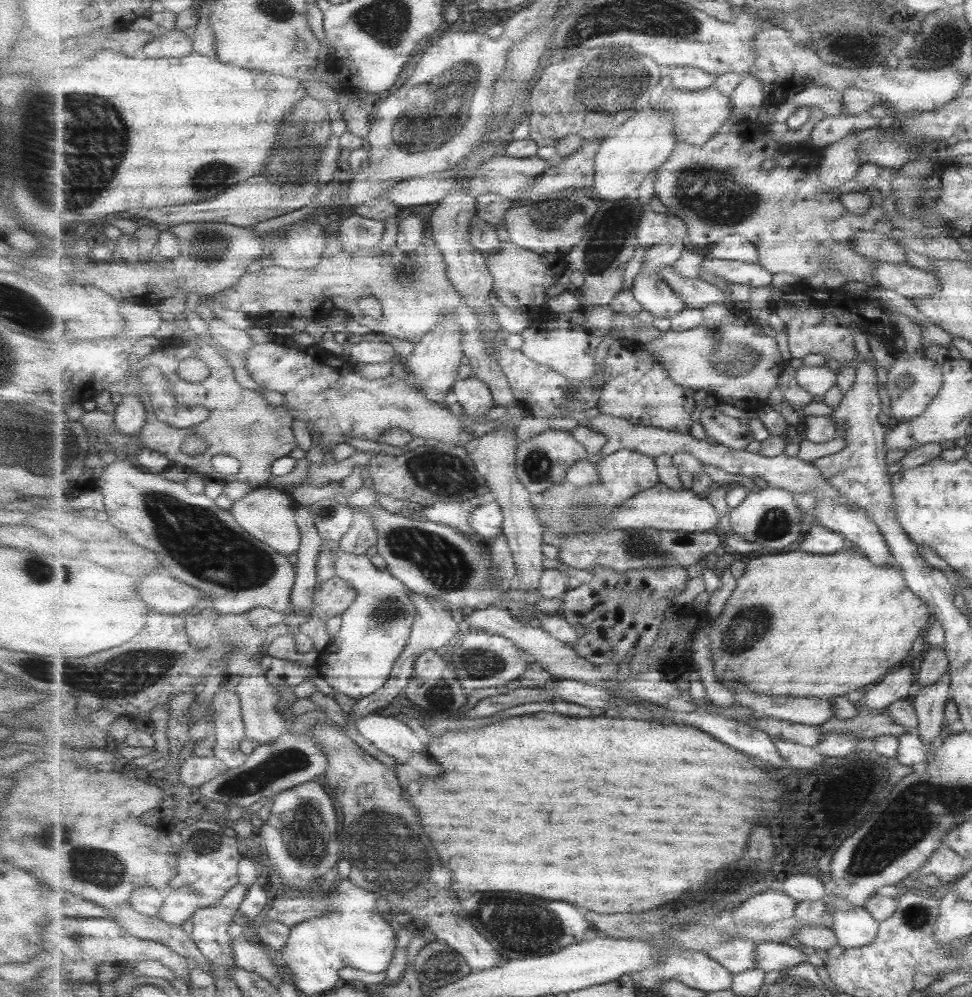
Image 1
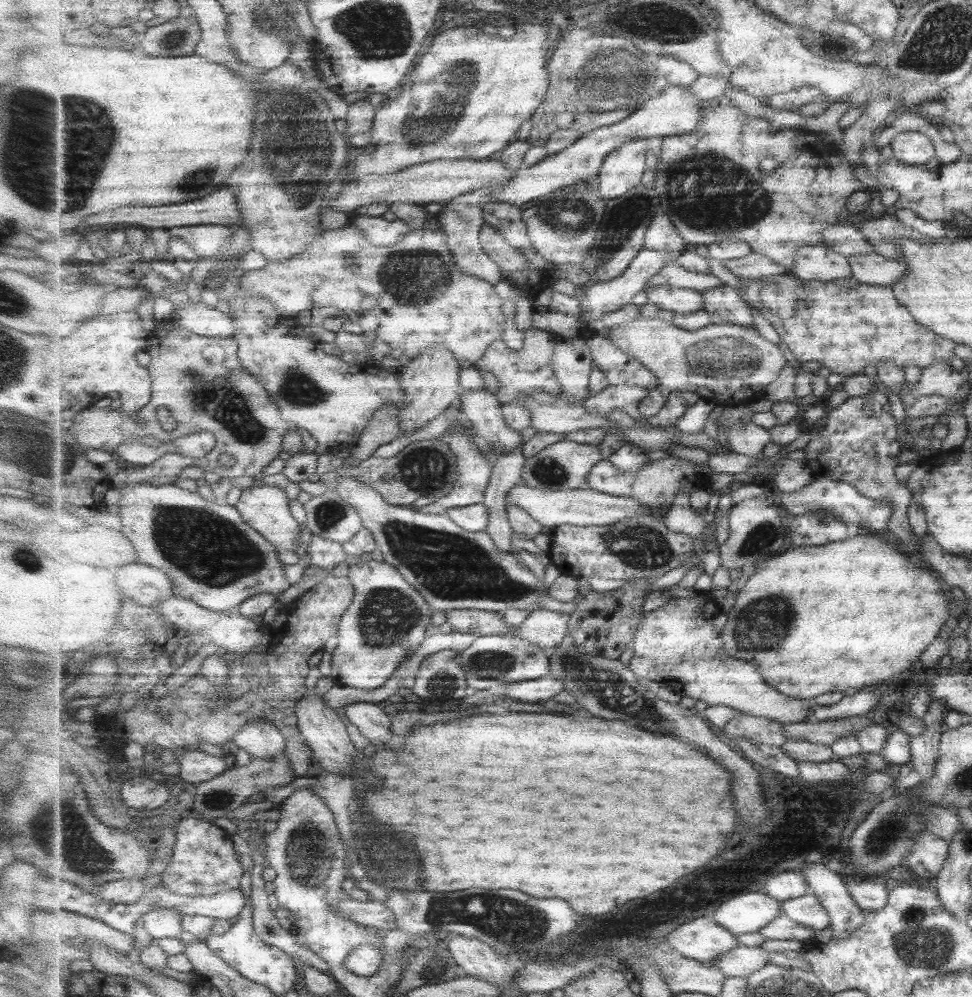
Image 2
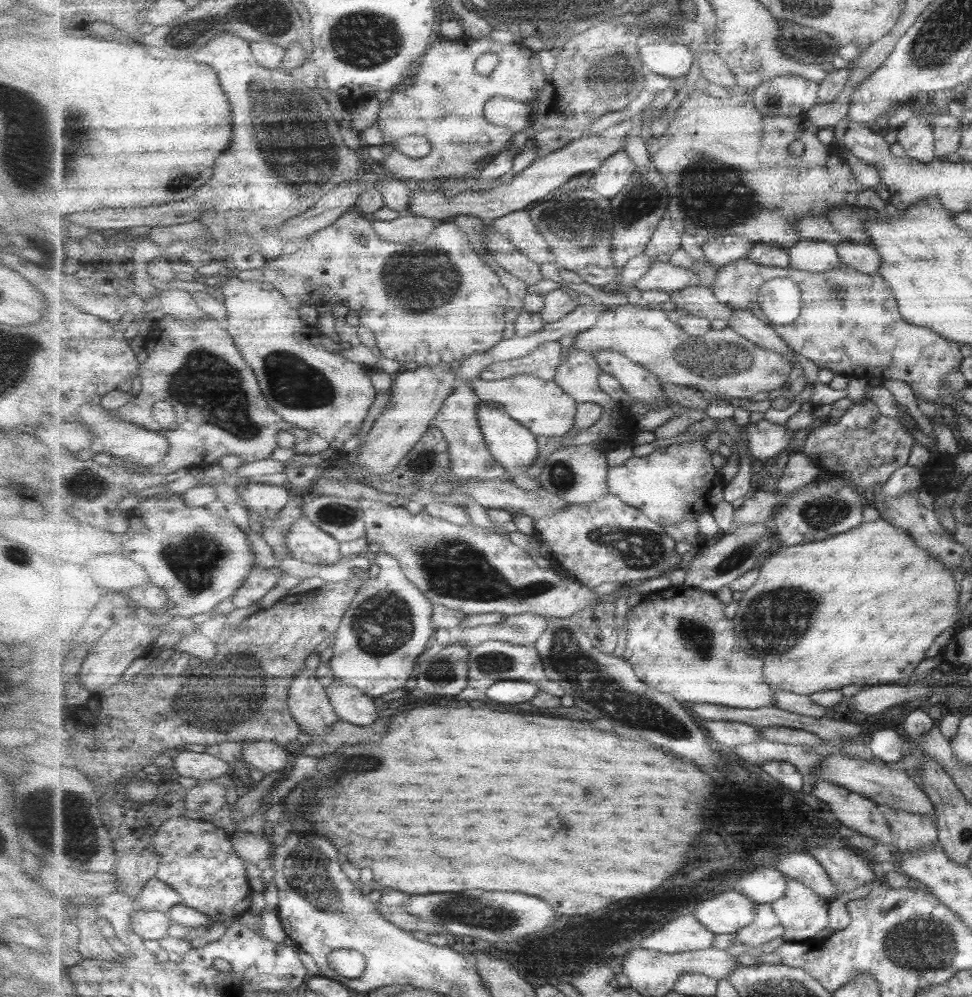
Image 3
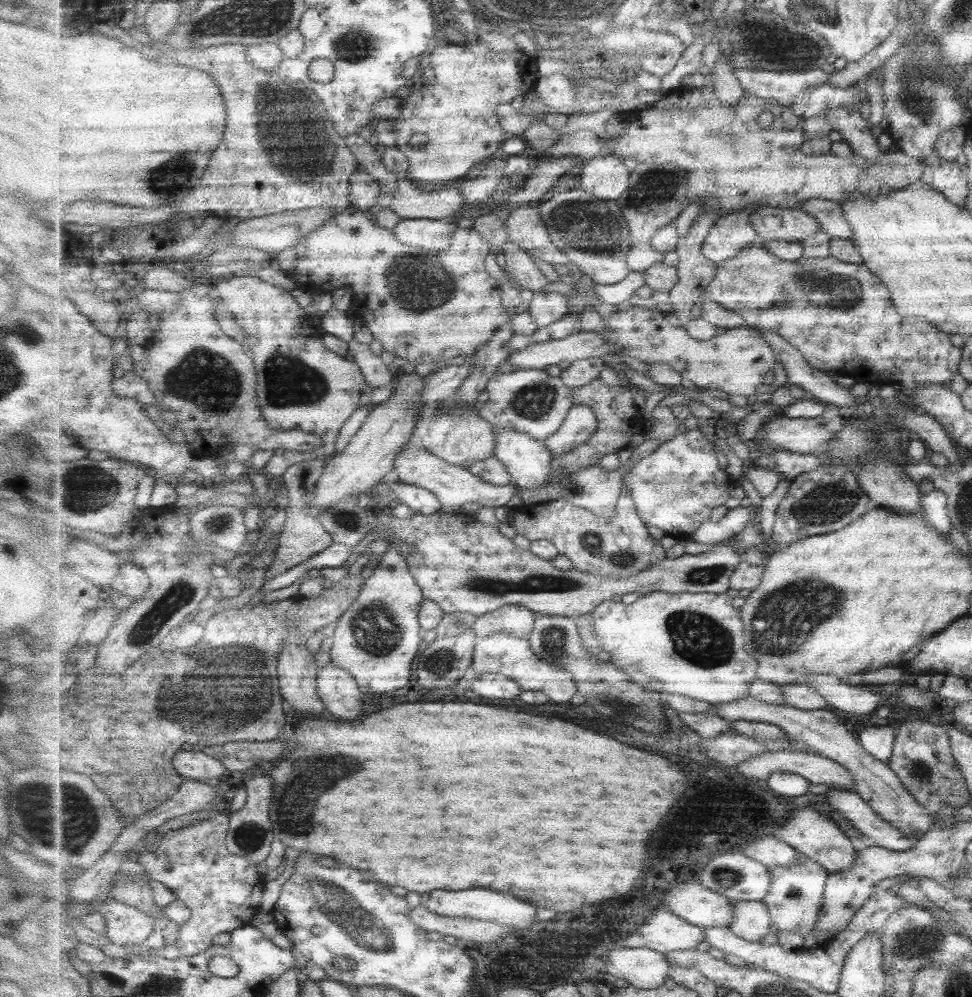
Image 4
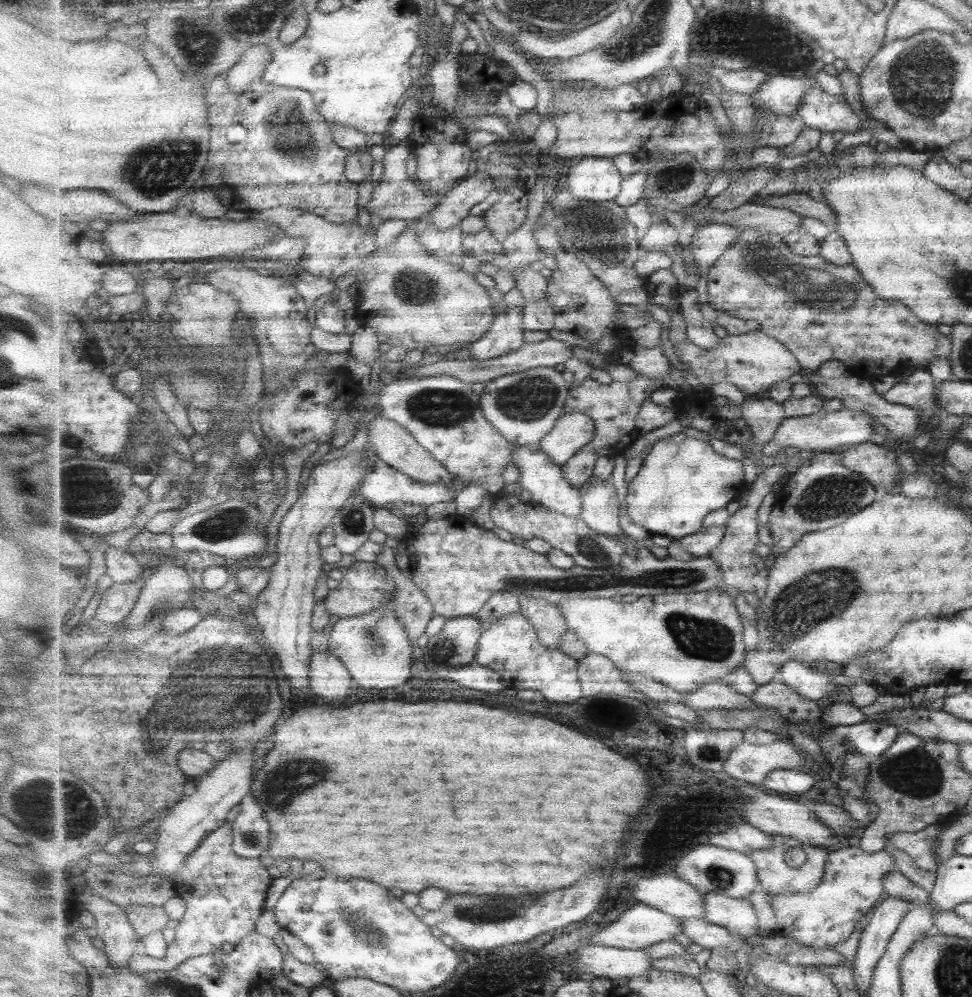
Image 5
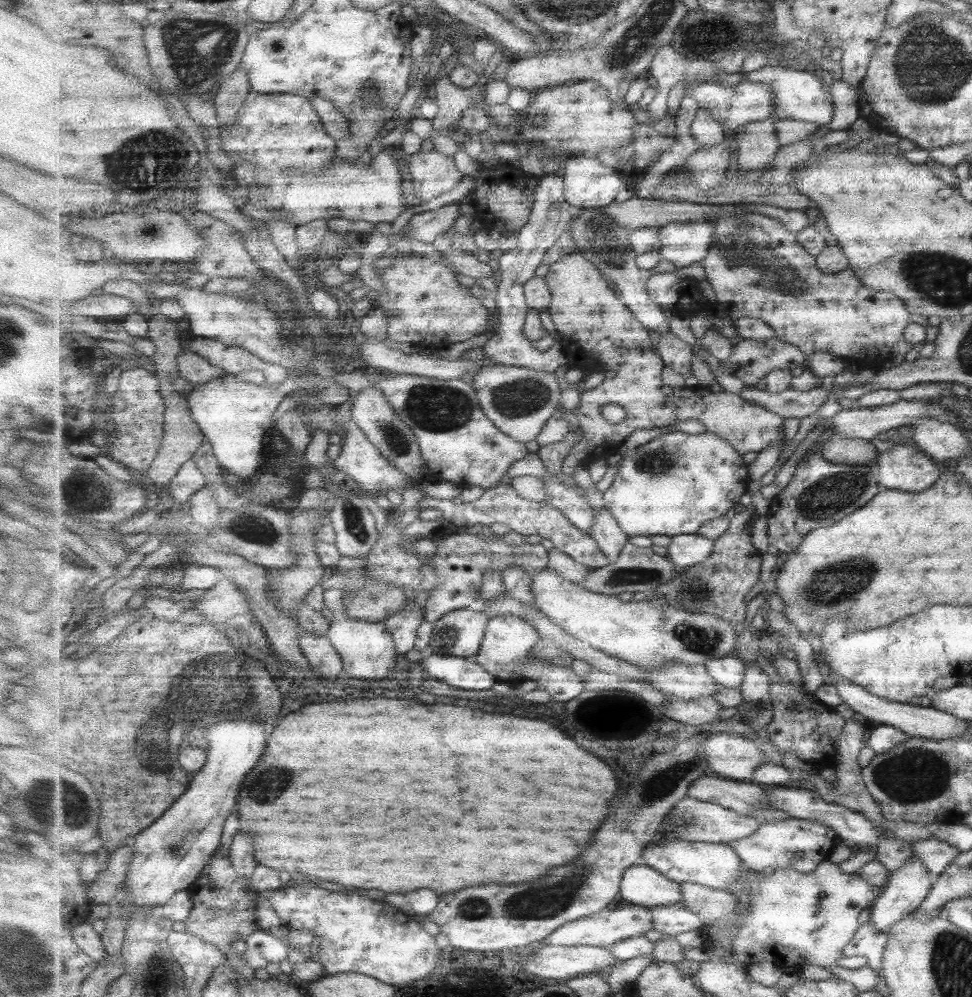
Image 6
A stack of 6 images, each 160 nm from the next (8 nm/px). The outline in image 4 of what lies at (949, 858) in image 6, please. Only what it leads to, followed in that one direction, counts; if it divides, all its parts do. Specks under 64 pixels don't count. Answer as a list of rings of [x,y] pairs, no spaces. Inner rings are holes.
[[[831,788],[825,796],[831,802],[831,808],[863,835],[875,841],[877,846],[890,851],[906,851],[919,840],[916,836],[907,836],[898,828],[883,820],[859,794],[849,790]]]

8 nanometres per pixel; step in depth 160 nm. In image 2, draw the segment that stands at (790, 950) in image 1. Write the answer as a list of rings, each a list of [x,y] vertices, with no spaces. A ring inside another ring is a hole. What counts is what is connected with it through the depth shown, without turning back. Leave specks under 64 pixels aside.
[[[739,945],[725,954],[720,954],[716,962],[707,965],[722,970],[728,978],[745,978],[765,968],[769,962],[772,962],[772,958],[773,953],[769,954],[759,945]]]

